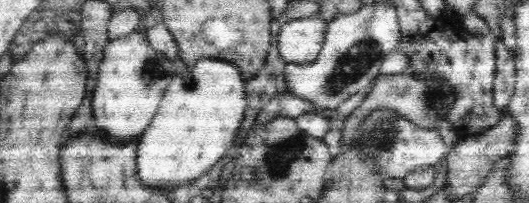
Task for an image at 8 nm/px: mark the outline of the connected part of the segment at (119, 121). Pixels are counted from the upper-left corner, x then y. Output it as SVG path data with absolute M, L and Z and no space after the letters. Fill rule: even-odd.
M134 32L109 40L99 65L96 91L91 97L96 125L106 139L130 141L142 135L158 111L166 87L175 74L172 61L150 45L146 34Z

